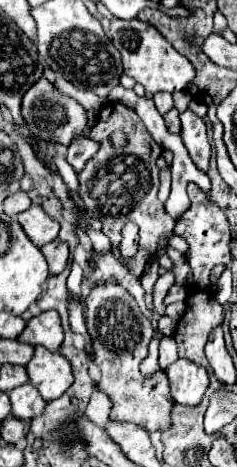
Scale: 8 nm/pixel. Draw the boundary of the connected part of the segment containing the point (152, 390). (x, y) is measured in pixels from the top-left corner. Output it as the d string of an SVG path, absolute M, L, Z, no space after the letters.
M108 279L102 285L94 285L90 295L86 297L86 327L92 339L94 357L110 357L112 363L96 363L102 377L96 383L100 391L104 391L112 399L110 419L130 421L144 427L148 433L164 431L170 427L170 409L172 395L168 387L168 378L163 371L155 372L150 379L142 377L138 365L148 355L148 345L154 337L152 323L138 309L134 297L116 283L116 279Z

